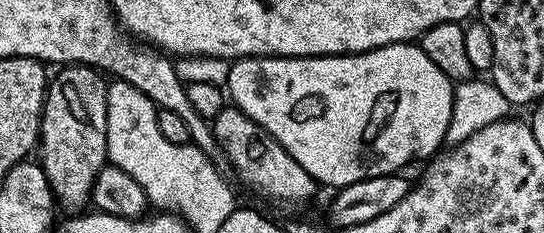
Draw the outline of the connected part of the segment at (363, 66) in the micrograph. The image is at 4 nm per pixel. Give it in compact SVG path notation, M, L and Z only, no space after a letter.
M410 41L392 43L386 47L380 47L374 51L364 51L358 55L308 55L307 57L291 57L290 59L280 57L238 59L229 69L227 95L232 106L238 107L244 115L251 117L251 121L255 121L267 133L271 133L271 137L275 137L279 141L279 145L283 145L283 149L287 149L287 153L291 153L291 157L295 157L295 161L299 161L299 165L303 165L303 169L307 169L307 173L311 173L311 177L316 179L318 184L325 186L326 183L327 186L333 187L332 189L340 189L355 181L400 172L405 169L401 167L407 166L412 159L426 158L425 160L428 160L430 157L436 156L439 148L445 143L447 125L451 121L454 86L454 80L445 76L443 69L439 69L439 65L435 65L435 61L431 61L431 57L427 57L427 53L423 53L420 45Z

